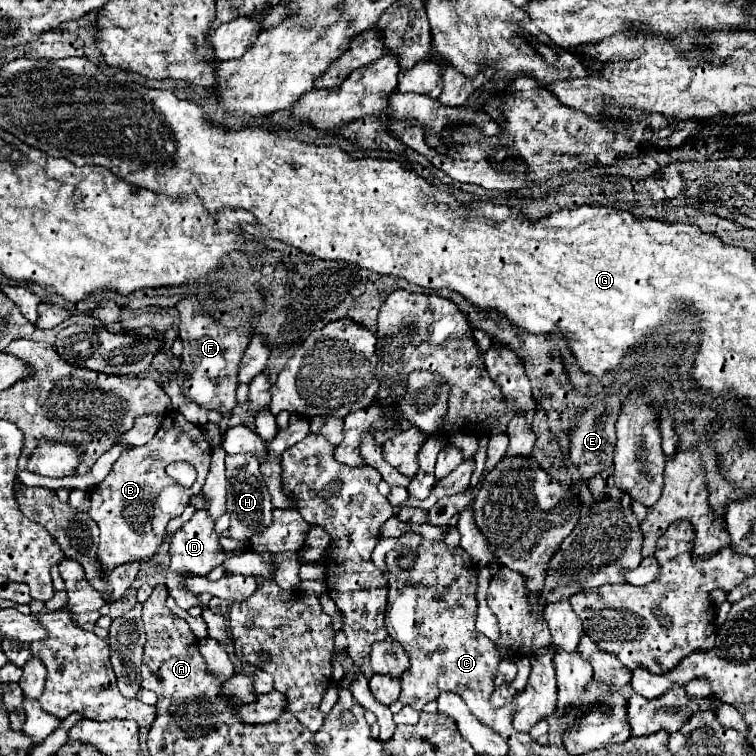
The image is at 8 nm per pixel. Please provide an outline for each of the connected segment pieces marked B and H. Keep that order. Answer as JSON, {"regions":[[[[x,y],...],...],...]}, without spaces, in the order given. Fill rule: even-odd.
{"regions":[[[[169,412],[153,440],[141,448],[125,450],[113,464],[109,476],[91,490],[89,516],[101,530],[99,558],[105,570],[127,562],[145,562],[165,540],[167,522],[181,516],[193,494],[199,494],[211,464],[211,446],[205,442],[201,428],[185,420],[179,412]],[[175,462],[191,462],[197,470],[197,480],[191,488],[183,488],[167,476],[165,468]]],[[[235,454],[225,458],[227,466],[227,514],[231,516],[229,538],[249,540],[257,530],[263,530],[271,522],[271,496],[265,486],[265,478],[259,472],[259,458],[253,454]]]]}

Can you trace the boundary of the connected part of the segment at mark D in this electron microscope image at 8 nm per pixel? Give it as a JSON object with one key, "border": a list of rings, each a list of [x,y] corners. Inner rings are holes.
{"border":[[[197,510],[193,514],[193,518],[189,522],[185,522],[173,536],[171,540],[171,548],[169,548],[169,556],[171,556],[171,564],[169,564],[169,570],[167,570],[167,588],[169,588],[169,594],[175,598],[175,602],[189,610],[193,606],[201,606],[203,610],[207,610],[209,606],[207,604],[201,604],[197,600],[195,594],[191,594],[187,588],[185,588],[185,576],[189,574],[195,575],[207,575],[215,566],[223,564],[225,560],[225,554],[223,554],[223,548],[219,544],[219,536],[215,534],[215,520],[211,518],[211,514],[207,510]]]}

